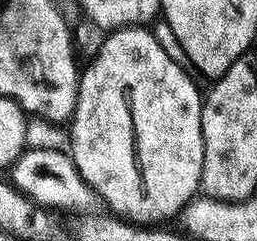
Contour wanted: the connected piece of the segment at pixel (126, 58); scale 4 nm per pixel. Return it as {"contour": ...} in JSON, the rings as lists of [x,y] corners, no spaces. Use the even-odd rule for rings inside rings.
{"contour":[[[147,26],[121,27],[111,33],[103,36],[104,44],[96,51],[96,56],[92,59],[92,64],[83,68],[80,77],[79,101],[76,103],[76,111],[70,120],[72,127],[72,147],[70,154],[78,173],[94,189],[94,193],[109,207],[109,212],[118,216],[121,220],[127,221],[133,225],[164,225],[167,219],[175,220],[180,212],[184,210],[189,201],[197,198],[201,190],[200,178],[202,177],[202,91],[196,88],[196,83],[191,79],[185,68],[178,65],[158,45],[158,41],[152,35]]]}

